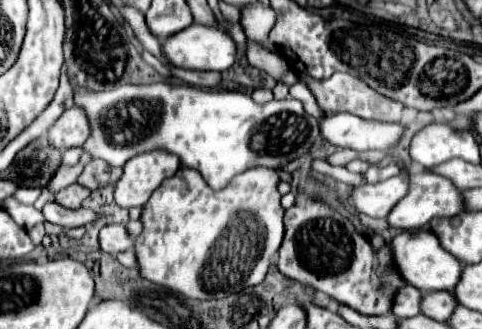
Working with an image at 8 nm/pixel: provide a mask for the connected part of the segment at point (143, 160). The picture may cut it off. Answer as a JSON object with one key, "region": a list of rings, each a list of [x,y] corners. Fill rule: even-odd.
{"region":[[[150,151],[132,157],[124,165],[124,175],[114,187],[114,201],[124,207],[142,207],[152,191],[166,179],[172,177],[180,167],[180,159],[166,151]]]}

